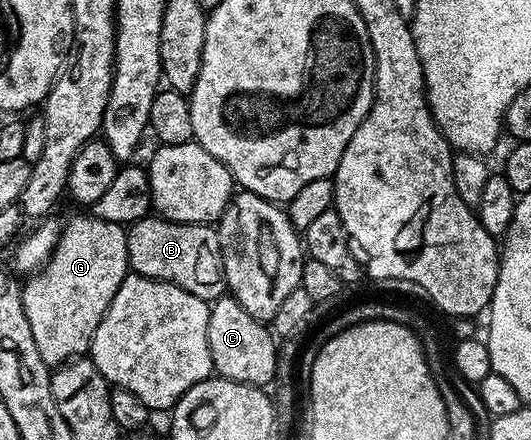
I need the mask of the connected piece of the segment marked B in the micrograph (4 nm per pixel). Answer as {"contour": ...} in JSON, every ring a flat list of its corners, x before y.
{"contour":[[145,217,131,224,127,232,128,266,135,274,173,283,199,299,215,301,225,294,220,232,215,226]]}

